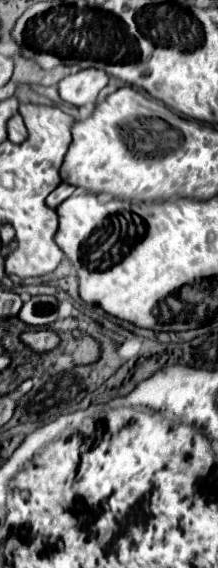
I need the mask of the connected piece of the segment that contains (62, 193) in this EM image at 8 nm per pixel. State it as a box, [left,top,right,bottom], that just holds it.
[48,182,76,208]

